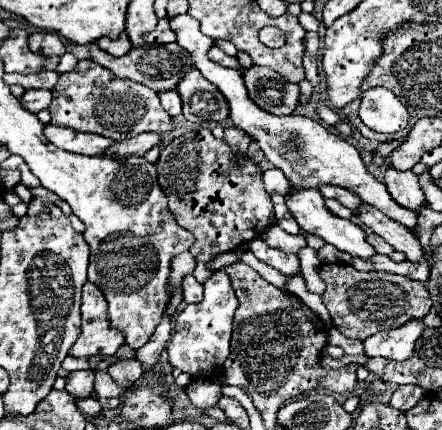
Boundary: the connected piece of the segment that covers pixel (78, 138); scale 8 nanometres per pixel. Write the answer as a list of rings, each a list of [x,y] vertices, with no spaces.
[[[48,123],[44,127],[44,137],[70,153],[78,153],[78,155],[96,155],[102,157],[104,149],[108,149],[112,145],[112,139],[100,137],[96,133],[80,133],[76,129],[68,129],[68,127],[58,127]]]

